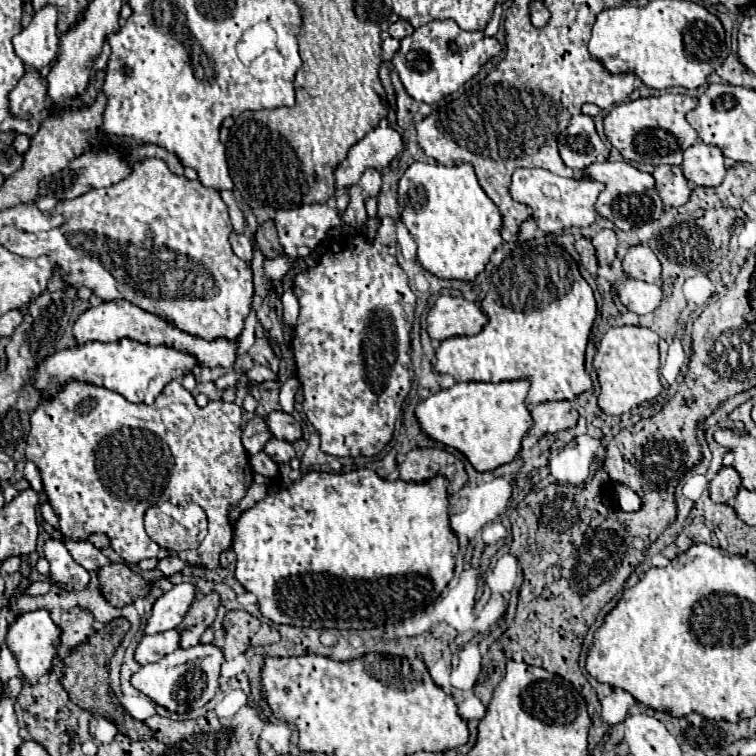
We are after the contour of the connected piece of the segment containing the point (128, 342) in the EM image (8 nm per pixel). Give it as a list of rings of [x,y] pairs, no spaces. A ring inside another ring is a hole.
[[[120,339],[116,343],[88,341],[84,345],[68,347],[44,357],[32,371],[30,383],[44,399],[56,397],[58,391],[68,381],[86,381],[90,385],[116,391],[122,397],[126,397],[130,403],[152,405],[154,399],[164,389],[164,385],[168,385],[178,377],[184,377],[194,369],[194,365],[198,365],[198,361],[192,355],[176,351],[174,347],[166,347],[166,345],[152,347],[152,345],[136,343],[132,339]]]

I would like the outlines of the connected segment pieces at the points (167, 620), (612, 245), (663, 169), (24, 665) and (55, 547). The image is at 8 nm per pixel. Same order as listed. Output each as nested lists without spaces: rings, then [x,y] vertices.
[[[178,583],[168,593],[164,593],[152,609],[152,615],[146,625],[146,635],[162,633],[168,629],[174,629],[184,619],[188,607],[192,605],[196,597],[196,585],[194,583]]]
[[[602,229],[598,235],[592,237],[592,243],[596,247],[596,255],[598,255],[598,263],[610,265],[616,259],[616,249],[618,249],[618,237],[614,229]]]
[[[658,165],[652,175],[656,179],[656,189],[666,207],[680,207],[688,201],[692,189],[688,185],[688,179],[684,179],[684,173],[680,167]]]
[[[36,609],[30,613],[18,615],[14,619],[14,623],[8,625],[6,643],[8,643],[8,649],[12,651],[12,655],[16,657],[18,667],[24,673],[24,679],[30,685],[36,685],[52,669],[52,661],[54,661],[56,649],[60,645],[60,629],[54,625],[54,621],[50,619],[50,613],[46,609]]]
[[[58,539],[44,541],[44,557],[50,563],[50,581],[66,591],[82,591],[90,583],[88,571],[78,565]]]

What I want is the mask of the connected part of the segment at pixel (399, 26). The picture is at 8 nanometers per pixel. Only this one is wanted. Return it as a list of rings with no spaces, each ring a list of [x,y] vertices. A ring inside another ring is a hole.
[[[398,19],[396,23],[392,23],[392,25],[390,25],[388,33],[390,33],[392,37],[396,37],[396,39],[404,39],[404,37],[408,37],[408,35],[412,35],[412,33],[414,33],[414,27],[412,27],[408,21]]]

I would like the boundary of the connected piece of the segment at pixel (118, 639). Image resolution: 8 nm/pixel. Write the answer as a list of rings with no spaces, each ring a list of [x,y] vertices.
[[[114,619],[112,623],[108,623],[106,627],[96,631],[86,643],[78,645],[76,651],[64,659],[62,685],[68,691],[70,699],[78,707],[88,709],[92,715],[100,715],[100,717],[112,721],[122,731],[122,734],[134,741],[149,740],[154,735],[152,729],[146,727],[144,722],[132,718],[124,711],[124,707],[120,705],[118,697],[114,695],[114,691],[110,689],[110,683],[108,683],[108,661],[114,655],[114,649],[122,643],[122,639],[128,633],[128,629],[130,629],[128,619]]]

